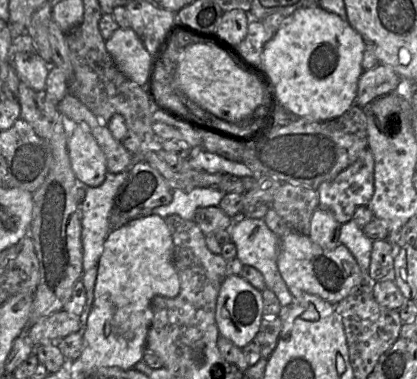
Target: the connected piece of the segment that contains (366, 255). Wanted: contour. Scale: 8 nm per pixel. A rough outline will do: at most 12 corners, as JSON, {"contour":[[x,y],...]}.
{"contour":[[352,219],[341,224],[339,243],[368,272],[373,240]]}

